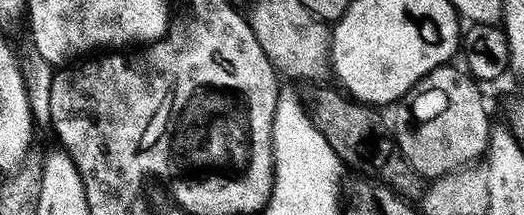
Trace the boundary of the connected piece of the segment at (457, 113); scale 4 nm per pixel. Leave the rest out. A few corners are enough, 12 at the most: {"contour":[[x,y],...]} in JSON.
{"contour":[[474,79],[414,93],[399,152],[434,178],[474,165],[493,121]]}

